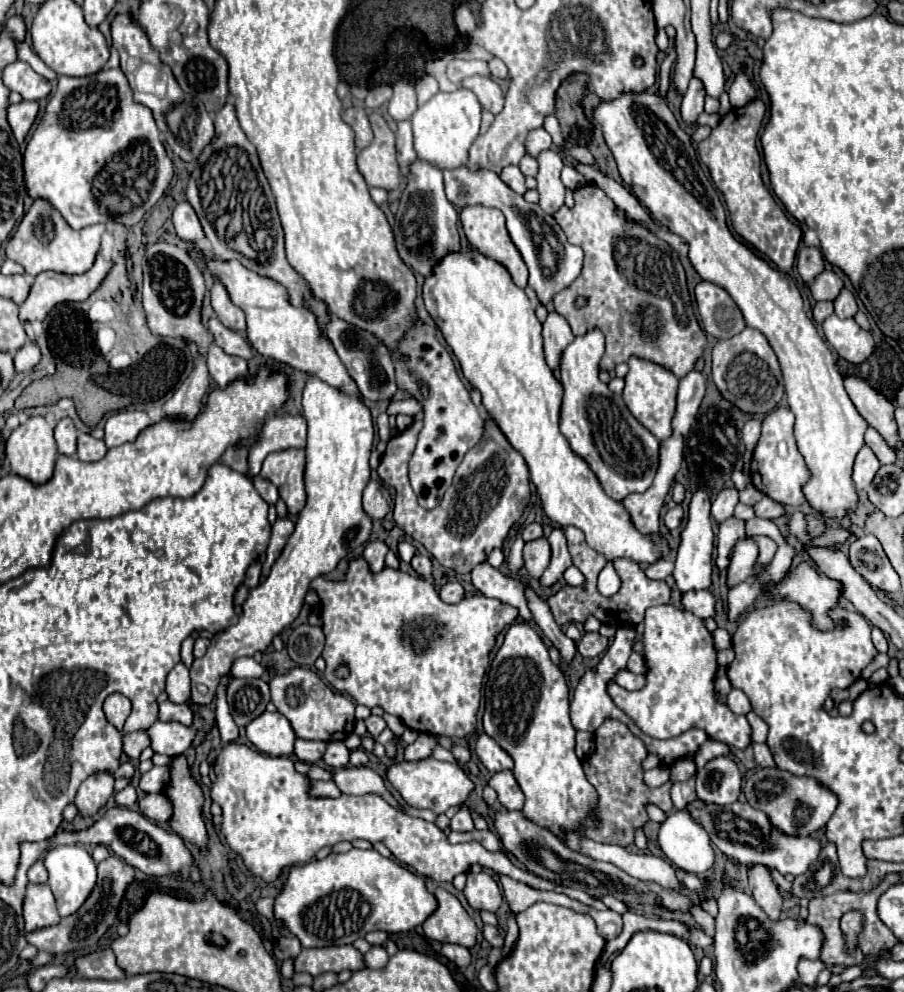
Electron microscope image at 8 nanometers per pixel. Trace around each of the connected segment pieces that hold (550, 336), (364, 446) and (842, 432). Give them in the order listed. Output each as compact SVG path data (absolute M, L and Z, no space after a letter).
M550 311L546 321L544 321L542 337L544 337L546 361L552 369L556 369L558 367L558 355L562 353L562 347L566 347L574 339L574 335L570 331L570 325L566 323L566 319L560 313Z
M310 377L304 395L304 417L308 421L306 445L306 505L298 515L296 529L290 535L284 551L276 559L266 581L250 589L242 605L240 621L210 641L204 657L192 663L192 689L188 705L208 705L216 697L216 689L224 675L230 675L234 659L252 657L264 651L272 639L288 627L304 605L304 595L312 579L330 573L340 559L350 555L368 541L372 531L370 517L362 511L362 491L370 481L370 451L374 443L374 425L368 407L360 397L340 393L338 389Z
M622 95L616 101L600 103L594 117L602 125L606 145L618 163L624 183L632 187L632 193L658 223L688 241L688 259L698 275L724 287L740 307L746 325L762 331L774 349L782 367L788 405L796 415L794 435L798 451L810 471L810 479L802 485L808 505L826 519L840 521L850 515L858 507L852 465L864 445L868 423L858 415L844 391L832 351L806 317L796 281L788 273L772 269L728 231L718 191L702 171L688 133L680 129L672 111L658 95Z

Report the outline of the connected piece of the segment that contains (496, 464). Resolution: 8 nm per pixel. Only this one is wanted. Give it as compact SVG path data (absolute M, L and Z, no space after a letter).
M414 419L408 429L400 431L388 441L388 447L378 465L378 475L386 487L396 489L394 523L406 535L422 543L442 567L456 573L470 573L478 563L488 559L492 549L504 545L512 525L522 517L530 501L528 467L526 461L522 463L522 455L510 447L502 431L498 431L498 427L494 427L494 423L488 419L482 441L478 447L468 451L466 459L456 469L452 487L446 491L440 505L434 509L422 509L414 499L412 487L408 483L408 461L422 425L422 419Z

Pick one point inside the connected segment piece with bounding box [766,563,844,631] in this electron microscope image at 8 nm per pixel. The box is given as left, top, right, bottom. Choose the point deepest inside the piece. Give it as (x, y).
(806, 585)

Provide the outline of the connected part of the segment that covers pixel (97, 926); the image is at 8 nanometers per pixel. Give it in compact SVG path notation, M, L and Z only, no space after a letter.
M110 855L108 859L100 861L98 863L98 883L96 883L94 895L90 895L90 899L86 899L86 903L74 915L62 919L58 925L28 933L26 935L28 943L38 947L40 951L48 951L54 955L62 955L68 951L96 945L98 939L106 933L106 929L116 921L116 909L120 905L120 899L122 899L128 883L132 883L132 875L134 875L134 867L130 867L116 855Z

